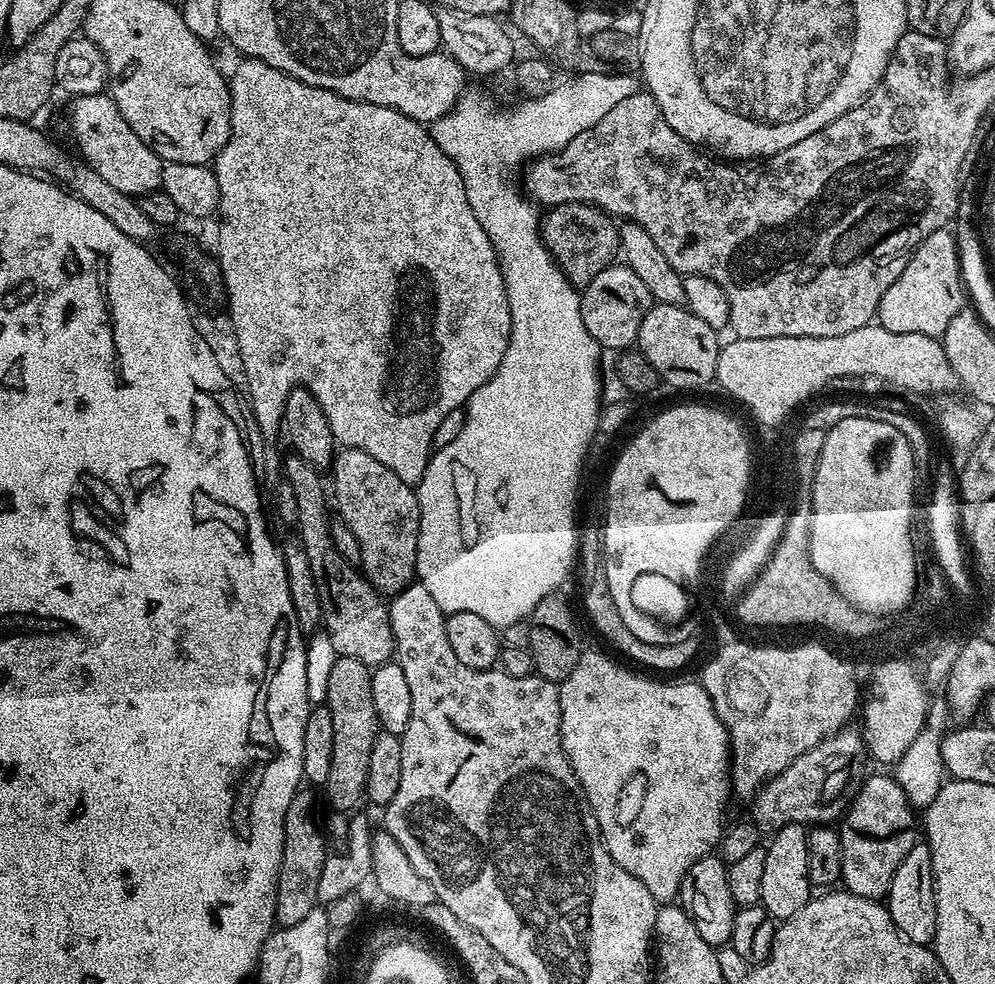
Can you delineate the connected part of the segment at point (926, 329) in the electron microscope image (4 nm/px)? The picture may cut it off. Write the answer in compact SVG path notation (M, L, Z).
M940 228L930 238L923 240L914 250L910 262L906 262L906 270L894 278L894 286L882 294L882 302L878 313L878 323L886 330L898 334L926 334L937 338L943 337L946 326L966 307L966 289L960 275L960 251L956 249L956 237L948 228Z

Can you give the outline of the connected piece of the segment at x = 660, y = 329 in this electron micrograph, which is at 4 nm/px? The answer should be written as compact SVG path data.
M653 303L646 318L642 318L636 344L638 351L650 362L665 385L668 383L672 388L704 388L715 381L718 370L722 340L716 336L719 336L717 329L706 326L706 322L702 322L702 318L698 318L698 314L691 312L684 304Z

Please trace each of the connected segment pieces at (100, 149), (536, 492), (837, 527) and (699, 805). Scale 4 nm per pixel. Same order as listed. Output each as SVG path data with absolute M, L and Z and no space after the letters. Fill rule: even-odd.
M101 91L75 97L71 103L68 120L72 123L72 136L80 147L79 155L91 168L98 170L98 174L102 174L102 178L106 178L106 182L110 182L114 190L122 190L122 194L139 198L161 187L165 165L154 154L154 150L150 150L146 142L142 142L142 138L134 134L134 130L130 130L130 122L122 118L111 95Z
M581 72L569 75L568 80L564 80L555 85L551 92L546 93L542 98L521 99L517 108L495 108L492 100L488 96L483 96L480 92L465 91L460 101L453 106L442 118L438 118L435 124L431 125L430 131L434 142L438 142L440 149L456 163L458 170L462 174L462 182L466 186L466 198L470 202L470 210L474 210L474 218L482 222L482 230L490 238L490 242L496 251L496 257L502 270L502 278L506 286L506 298L510 306L510 340L506 346L506 354L502 354L502 362L498 370L474 394L468 399L466 411L464 412L464 425L462 430L458 430L458 438L447 446L435 449L428 465L424 471L424 477L420 483L415 485L418 506L420 507L420 533L418 534L418 550L416 551L416 576L426 590L430 590L430 598L438 602L438 606L445 614L450 612L465 612L466 614L479 614L481 618L486 618L497 630L509 628L514 622L519 620L527 621L532 612L542 602L542 598L553 595L556 588L568 576L568 571L572 568L572 559L576 556L576 483L580 480L580 467L584 464L584 455L588 452L588 447L592 444L592 435L597 435L600 427L600 410L602 399L600 400L600 355L602 349L600 343L586 330L582 322L582 310L580 309L580 292L577 285L562 274L562 270L556 265L556 260L546 250L544 239L540 236L541 213L537 205L523 191L520 192L508 181L508 171L516 168L520 163L531 162L537 156L547 156L550 152L557 152L566 142L578 138L594 122L600 121L609 110L614 110L622 98L630 98L638 90L638 80L635 75L627 72L618 74L590 74Z
M845 418L838 422L824 437L822 454L814 474L812 483L812 521L808 531L808 549L814 570L821 572L846 598L846 602L855 604L863 613L887 614L886 612L900 612L908 603L913 603L918 589L918 568L916 570L916 548L912 545L912 507L916 504L916 472L918 462L910 450L910 442L902 438L902 433L886 420L874 418Z
M581 651L578 666L559 685L560 689L560 737L566 758L578 778L580 788L584 791L584 797L588 805L594 810L594 818L600 827L600 837L604 839L606 850L626 874L634 874L646 890L657 902L672 902L680 895L682 878L686 878L686 870L698 862L698 858L709 855L719 845L721 835L725 831L724 811L728 808L728 796L730 797L730 745L728 731L724 729L724 723L718 718L710 698L706 694L703 683L691 684L688 680L676 680L680 678L653 678L651 675L639 676L631 667L623 668L615 664L608 656L600 652Z

